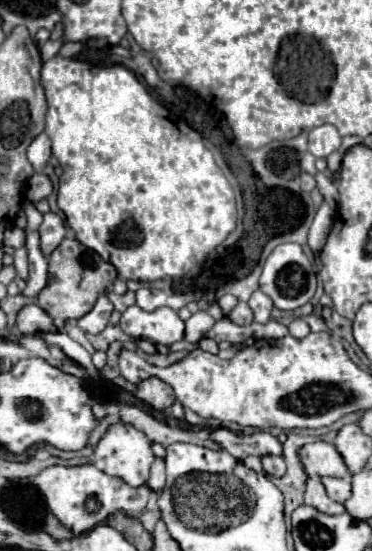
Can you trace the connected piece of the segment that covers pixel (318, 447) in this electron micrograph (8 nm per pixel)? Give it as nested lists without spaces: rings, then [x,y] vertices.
[[[314,441],[310,445],[304,445],[300,449],[300,459],[308,475],[318,475],[318,477],[350,475],[346,469],[346,463],[342,461],[342,455],[336,451],[332,443],[326,443],[326,441]]]

